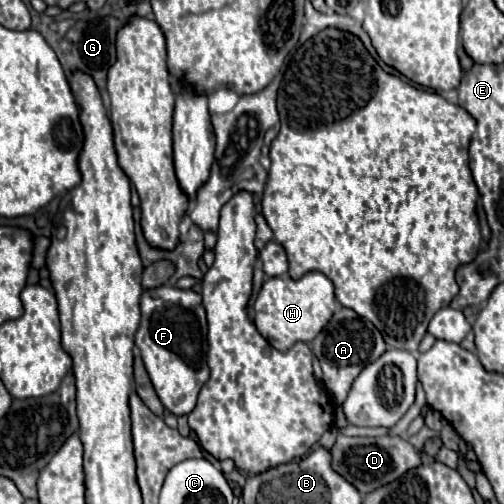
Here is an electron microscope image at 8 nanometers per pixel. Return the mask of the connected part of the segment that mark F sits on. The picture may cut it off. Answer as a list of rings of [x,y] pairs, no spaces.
[[[159,286],[153,292],[145,290],[141,296],[141,314],[135,344],[141,350],[155,392],[171,414],[187,416],[195,410],[199,390],[211,376],[207,364],[207,316],[201,294],[173,286]]]

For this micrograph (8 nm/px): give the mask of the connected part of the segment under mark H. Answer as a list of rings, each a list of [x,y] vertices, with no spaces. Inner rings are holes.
[[[309,272],[305,274],[301,280],[291,280],[289,276],[275,276],[275,278],[269,278],[263,282],[263,288],[255,300],[255,328],[259,330],[259,334],[263,338],[267,338],[267,342],[277,348],[279,352],[287,352],[295,342],[311,342],[321,330],[323,326],[331,320],[333,316],[333,306],[335,306],[335,294],[333,294],[333,284],[331,280],[321,274],[321,272]]]

